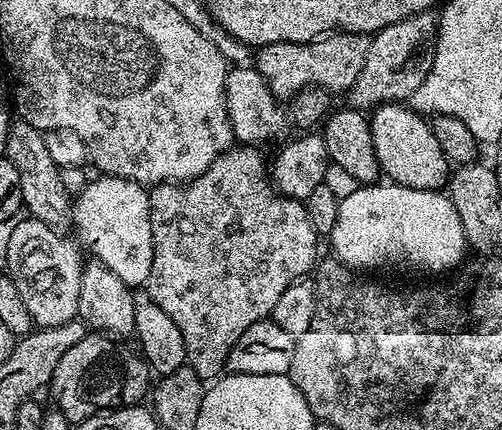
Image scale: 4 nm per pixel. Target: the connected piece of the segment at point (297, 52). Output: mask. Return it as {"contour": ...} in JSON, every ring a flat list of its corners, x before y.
{"contour":[[329,33,310,43,271,43,255,52,254,66,258,74,264,78,267,90,280,101,291,100,313,85,319,85,322,89,333,93,347,92,354,85,354,81,358,81,358,73,362,73,362,65,366,65,369,42,367,35]]}

